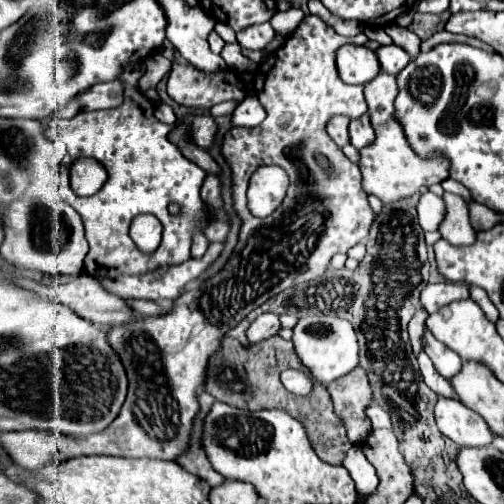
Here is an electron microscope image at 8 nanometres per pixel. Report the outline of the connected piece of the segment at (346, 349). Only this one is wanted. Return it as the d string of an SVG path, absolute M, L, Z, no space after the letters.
M316 315L316 317L302 317L298 325L294 327L294 347L300 357L300 361L308 367L312 377L320 383L330 383L346 373L350 373L360 361L358 361L358 339L354 333L354 327L350 321L342 317L326 317L326 315Z

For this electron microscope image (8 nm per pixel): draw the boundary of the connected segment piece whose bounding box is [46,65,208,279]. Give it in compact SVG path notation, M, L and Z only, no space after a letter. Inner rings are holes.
M126 65L126 69L122 69L122 73L118 75L118 79L122 81L124 87L124 103L116 109L108 109L108 111L92 111L86 115L78 115L74 119L68 119L64 127L60 127L60 119L52 119L46 125L46 135L48 139L58 139L66 143L66 157L62 161L60 167L60 195L62 199L72 205L82 221L84 221L84 229L86 229L86 239L90 243L90 251L86 255L84 261L84 271L96 279L106 279L106 277L116 277L116 275L146 275L154 269L160 267L170 267L170 265L180 265L182 261L190 259L190 241L196 233L200 233L208 221L206 221L206 205L200 197L200 185L206 177L206 171L202 171L196 163L192 163L190 159L186 159L182 155L182 149L178 145L174 145L170 141L170 133L174 129L174 125L166 125L160 123L154 117L154 103L138 89L138 79L142 77L142 69L140 65ZM78 157L96 157L96 161L100 161L106 171L108 171L108 181L104 183L102 191L90 197L78 197L72 189L70 189L70 165L74 163L74 159ZM168 203L180 203L182 205L182 213L178 217L168 213ZM140 213L152 213L160 219L162 227L164 227L164 235L162 235L162 243L154 253L142 253L134 241L128 235L130 223L136 215Z

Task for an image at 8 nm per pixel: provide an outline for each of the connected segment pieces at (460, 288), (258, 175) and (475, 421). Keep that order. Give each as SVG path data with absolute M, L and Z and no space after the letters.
M434 283L434 285L426 285L420 301L424 305L424 309L428 313L436 313L440 307L458 301L458 299L466 299L470 297L468 287L466 285L458 285L458 283Z
M280 167L258 169L248 187L248 207L256 217L268 217L280 207L290 182L287 173Z
M440 397L436 403L440 431L460 447L488 447L494 439L486 421L454 397Z

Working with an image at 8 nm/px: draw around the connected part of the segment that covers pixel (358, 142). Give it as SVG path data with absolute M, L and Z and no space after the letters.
M364 113L350 121L350 143L356 149L362 149L374 141L374 129L370 125L370 115Z

